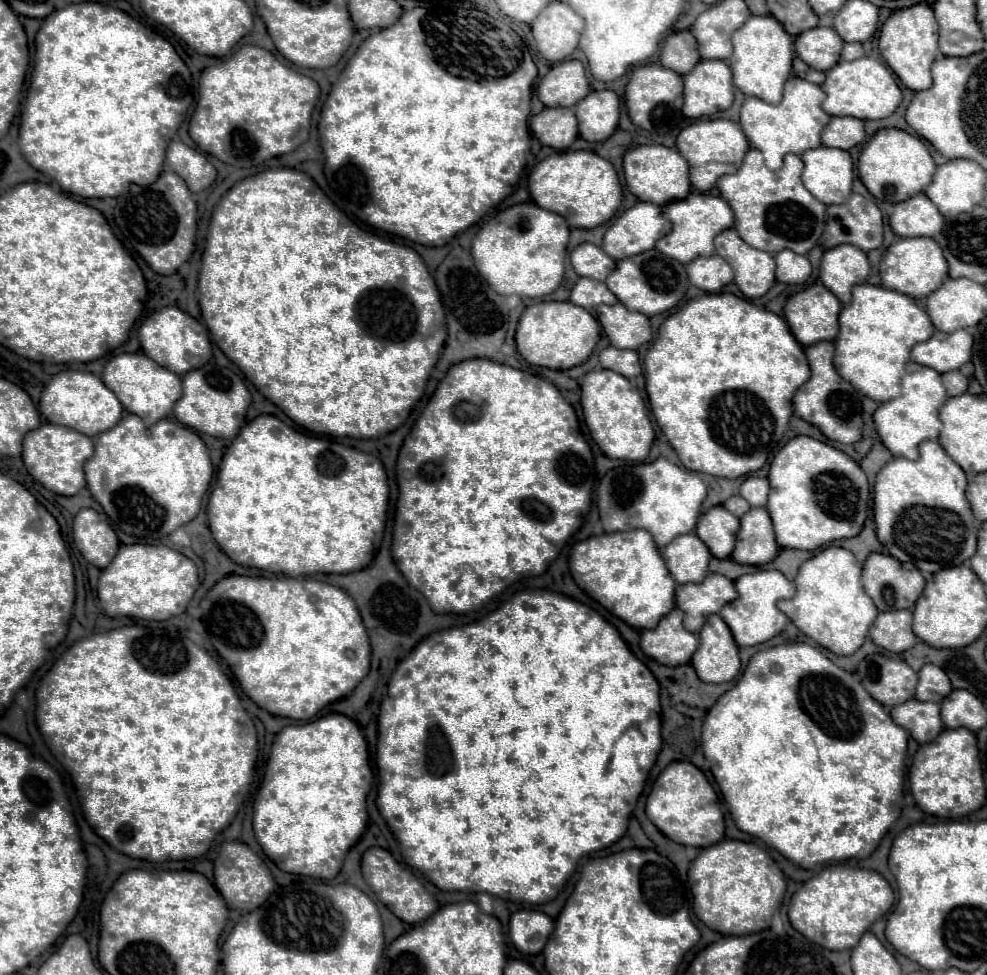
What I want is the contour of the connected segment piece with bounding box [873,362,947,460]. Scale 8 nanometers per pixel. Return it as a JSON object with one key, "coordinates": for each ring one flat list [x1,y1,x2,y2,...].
{"coordinates":[[909,362,907,368,919,368,913,372,907,372,903,376,903,394,895,400,889,400,881,404,875,414,875,426,877,432,883,440,883,444,891,450,893,456,903,456,903,458,917,458,917,446,923,440,935,440,941,432,941,422,939,422,939,408,947,400,945,386,941,382,941,374,927,368,927,366,917,366,915,362]]}

